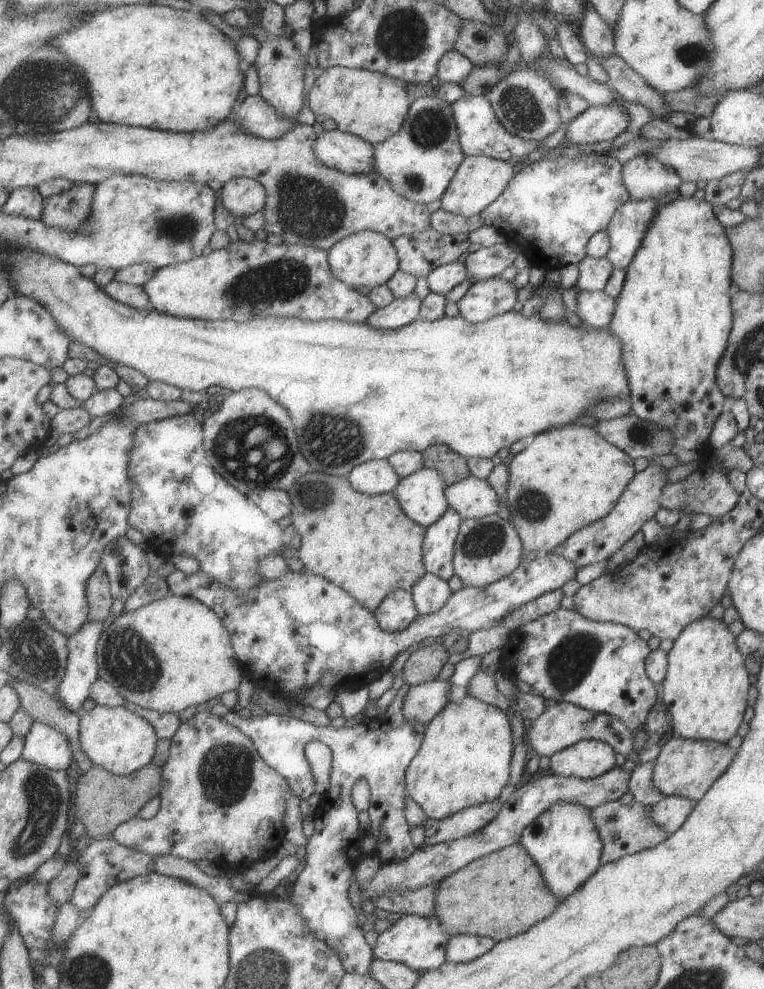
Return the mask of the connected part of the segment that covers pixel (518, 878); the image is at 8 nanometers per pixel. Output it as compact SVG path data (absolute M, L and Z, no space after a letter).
M522 842L470 862L438 883L437 890L435 916L441 919L445 932L451 937L463 933L483 935L497 942L527 932L549 918L562 903Z

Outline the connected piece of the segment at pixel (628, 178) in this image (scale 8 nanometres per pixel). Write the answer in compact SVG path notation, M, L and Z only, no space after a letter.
M641 155L624 162L623 177L631 198L635 200L649 199L659 201L662 197L678 192L677 188L681 182L679 176L671 167L664 166L654 158Z

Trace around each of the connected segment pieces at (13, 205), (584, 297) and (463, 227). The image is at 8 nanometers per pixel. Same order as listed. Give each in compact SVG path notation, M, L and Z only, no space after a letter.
M17 187L3 206L3 212L30 219L41 219L44 213L44 196L37 187Z
M581 291L578 296L578 312L583 322L593 328L607 327L611 322L615 299L603 291Z
M439 208L432 213L431 228L437 229L439 232L448 233L449 235L471 234L473 230L479 230L485 226L486 220L484 216L473 215L466 217L465 215L458 215L454 212L449 212L445 208Z

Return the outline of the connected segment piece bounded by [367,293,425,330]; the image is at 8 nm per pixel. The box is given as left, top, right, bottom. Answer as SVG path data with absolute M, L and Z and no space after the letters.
M416 293L412 295L396 298L389 306L386 306L382 309L377 309L369 318L368 322L370 327L375 327L383 330L393 330L398 328L403 328L404 326L410 325L412 322L415 322L420 318L422 311L422 304L424 299L421 300Z

